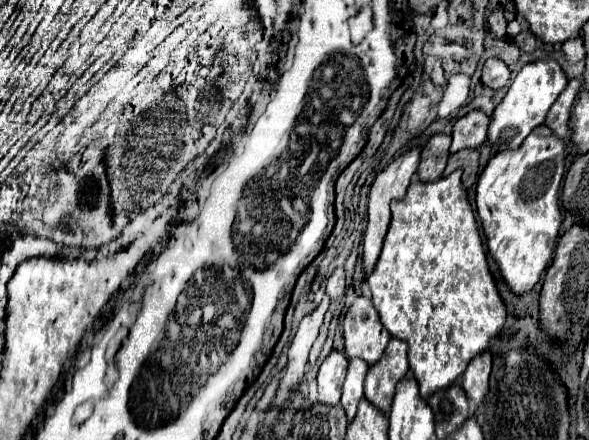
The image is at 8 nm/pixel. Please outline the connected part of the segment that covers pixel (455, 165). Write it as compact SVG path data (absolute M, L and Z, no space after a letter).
M464 149L464 151L450 155L448 165L444 169L444 175L450 175L456 169L462 169L462 185L466 189L474 187L474 183L478 179L478 151L476 149Z

